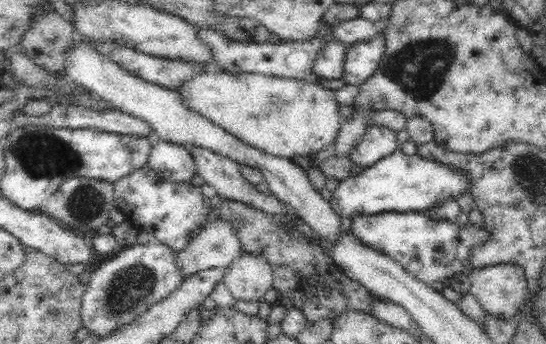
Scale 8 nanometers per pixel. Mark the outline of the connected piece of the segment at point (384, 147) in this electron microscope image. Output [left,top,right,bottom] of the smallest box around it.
[350,125,400,166]

